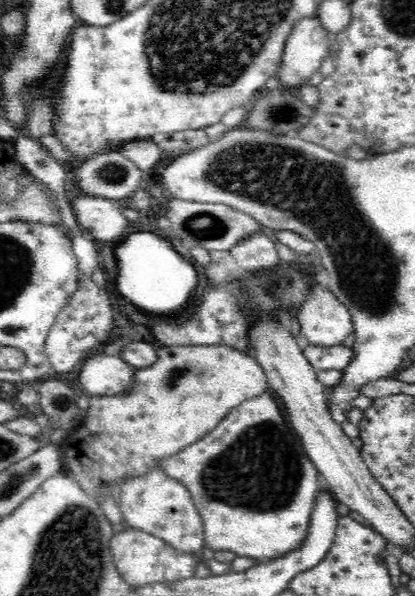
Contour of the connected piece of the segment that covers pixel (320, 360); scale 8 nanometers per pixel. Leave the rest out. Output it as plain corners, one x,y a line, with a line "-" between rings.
309,344
304,349
304,355
316,371
343,371
353,360
353,349
343,345
323,347

